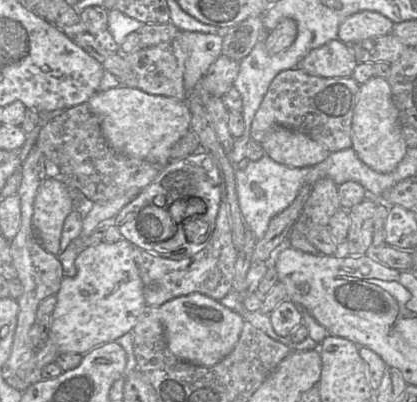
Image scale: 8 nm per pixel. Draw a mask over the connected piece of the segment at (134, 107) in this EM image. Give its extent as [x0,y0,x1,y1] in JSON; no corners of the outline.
[87,85,191,165]

